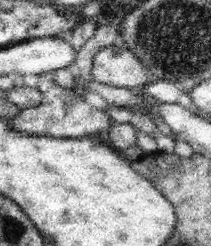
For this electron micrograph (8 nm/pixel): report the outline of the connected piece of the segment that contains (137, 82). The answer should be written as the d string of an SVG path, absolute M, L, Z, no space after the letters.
M119 40L96 51L90 74L96 82L135 90L144 83L156 81L141 59L121 46Z

